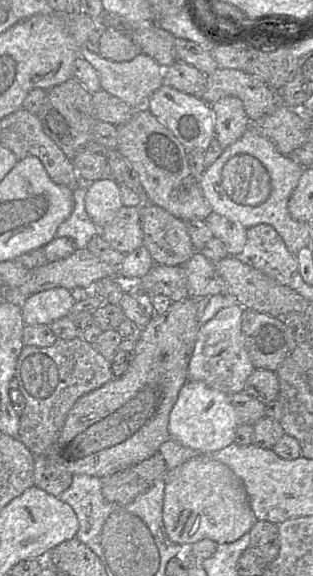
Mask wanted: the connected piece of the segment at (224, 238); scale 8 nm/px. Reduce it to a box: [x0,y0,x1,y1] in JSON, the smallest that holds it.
[205,212,248,256]

